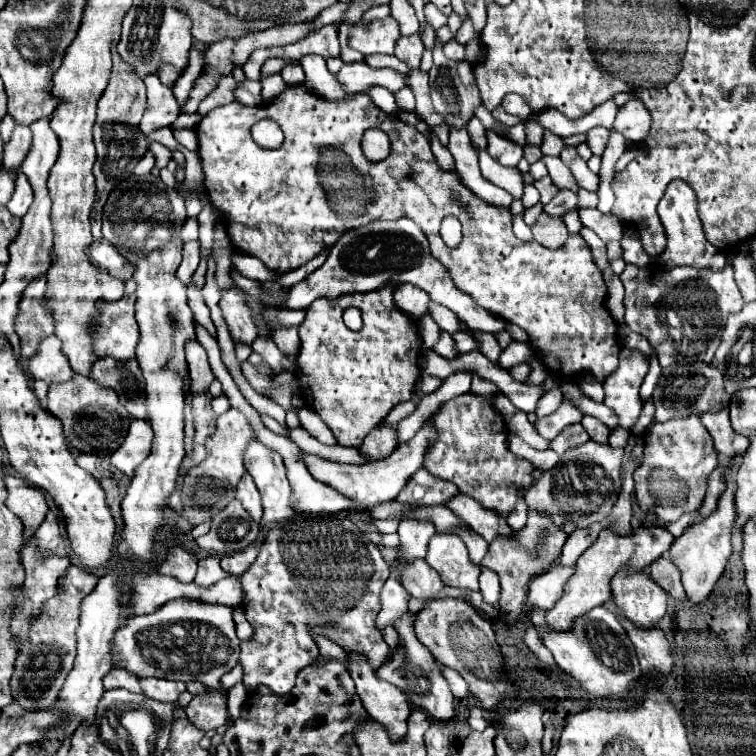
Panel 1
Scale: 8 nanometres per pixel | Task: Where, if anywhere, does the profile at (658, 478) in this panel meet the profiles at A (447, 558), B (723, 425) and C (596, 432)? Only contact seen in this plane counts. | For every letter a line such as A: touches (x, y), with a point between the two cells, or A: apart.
A: apart
B: touches (707, 433)
C: apart

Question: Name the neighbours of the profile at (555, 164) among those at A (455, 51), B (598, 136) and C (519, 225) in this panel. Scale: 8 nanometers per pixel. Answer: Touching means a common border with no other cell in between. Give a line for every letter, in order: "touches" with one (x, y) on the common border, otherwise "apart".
A: apart
B: apart
C: apart

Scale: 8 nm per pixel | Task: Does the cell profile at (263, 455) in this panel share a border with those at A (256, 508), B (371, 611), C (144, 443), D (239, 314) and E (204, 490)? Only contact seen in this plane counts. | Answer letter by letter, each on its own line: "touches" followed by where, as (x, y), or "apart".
A: touches (251, 478)
B: touches (280, 521)
C: apart
D: apart
E: touches (242, 455)

